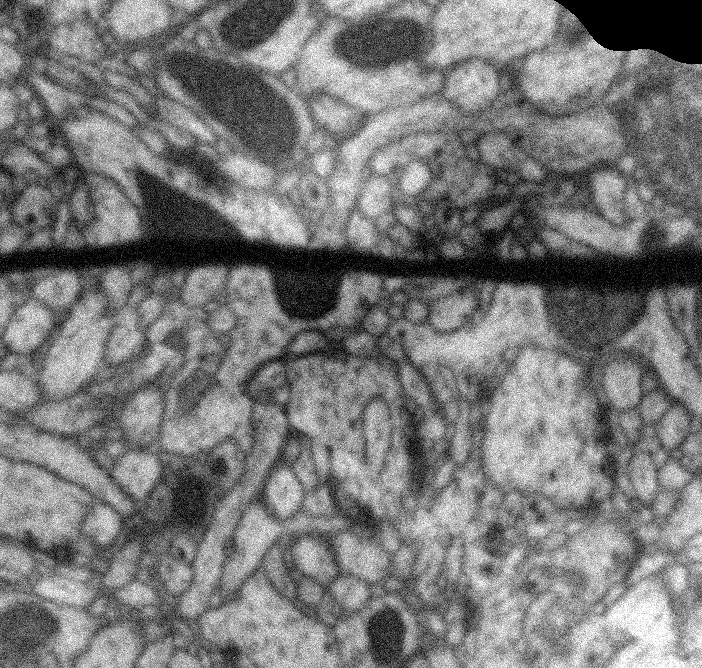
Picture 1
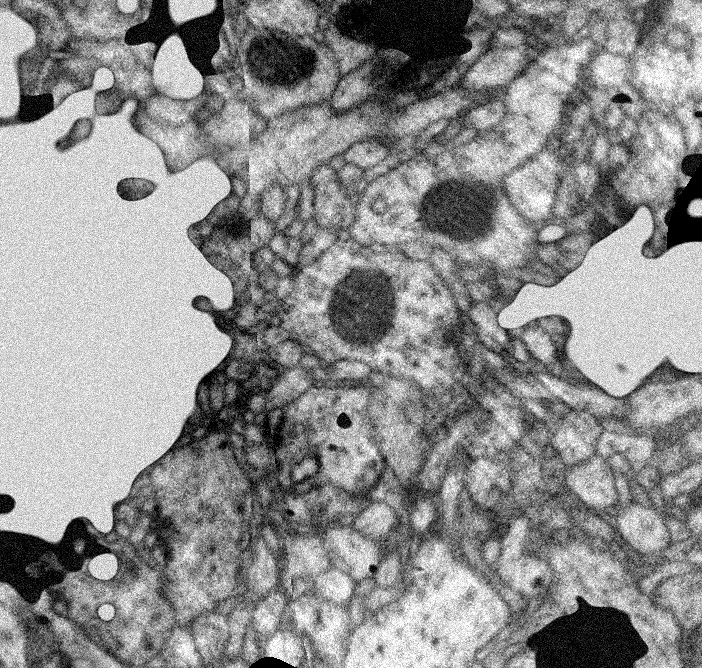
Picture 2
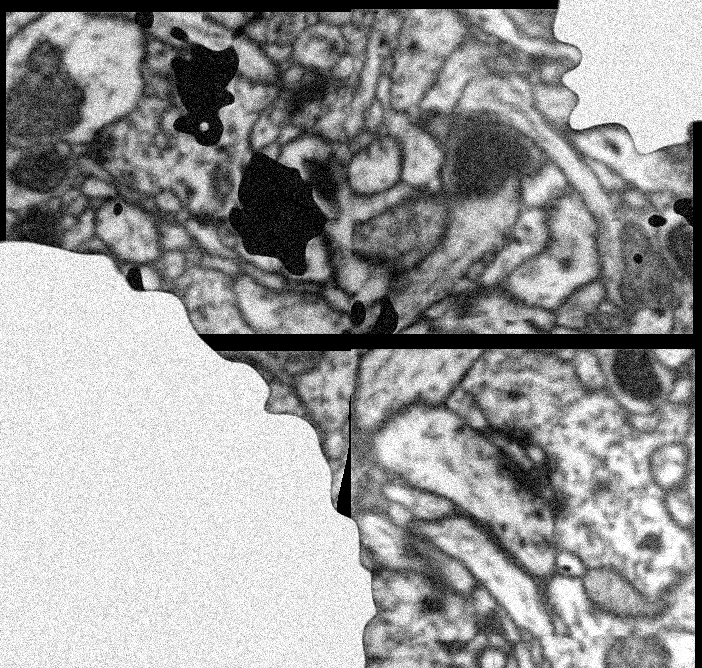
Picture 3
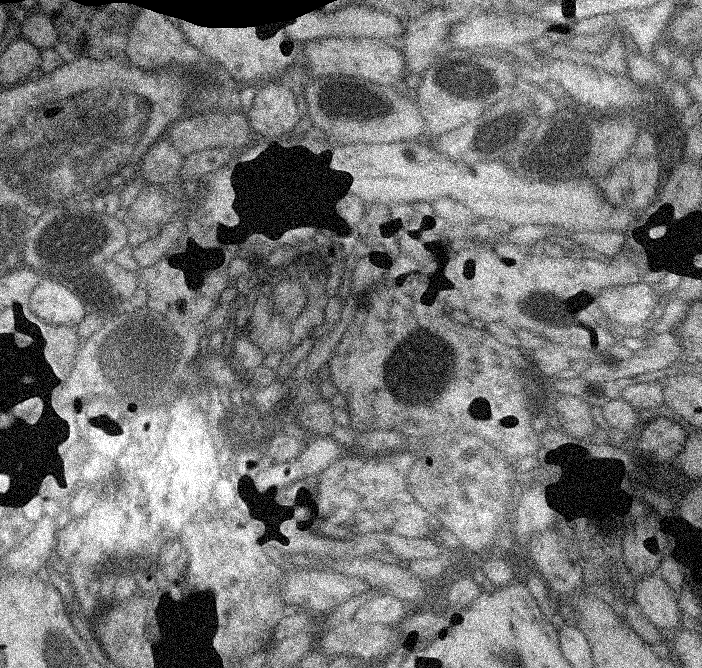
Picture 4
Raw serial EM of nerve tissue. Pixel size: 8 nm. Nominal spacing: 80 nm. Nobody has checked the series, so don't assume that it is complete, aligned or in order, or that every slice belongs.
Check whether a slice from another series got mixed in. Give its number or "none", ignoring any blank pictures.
3

